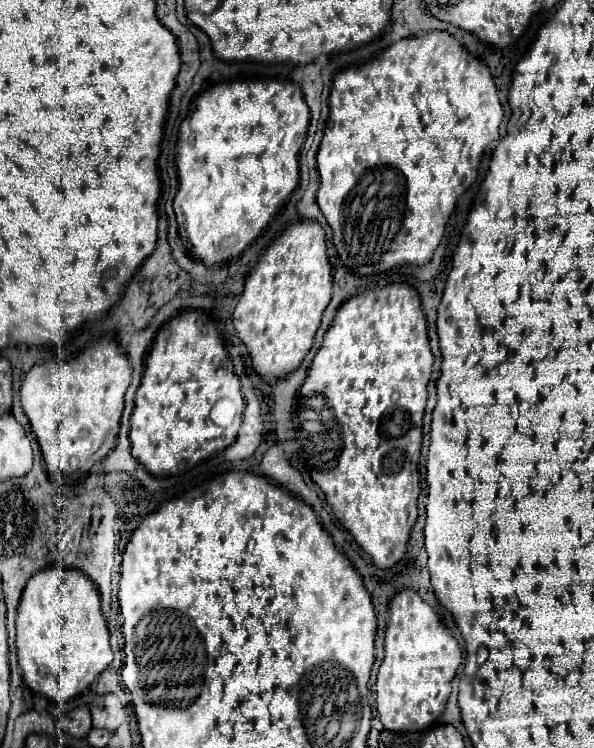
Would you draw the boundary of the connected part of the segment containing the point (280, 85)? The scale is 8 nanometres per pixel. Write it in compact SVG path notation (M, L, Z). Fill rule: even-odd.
M278 79L224 81L224 83L218 83L218 85L212 85L196 97L196 107L182 121L178 143L176 143L176 169L178 169L180 187L178 187L178 193L174 197L174 213L176 213L176 219L178 219L178 235L182 239L182 245L188 249L188 253L194 259L206 263L208 267L212 267L216 263L226 263L226 261L238 257L258 237L258 233L270 223L274 213L288 201L288 195L298 185L298 153L300 153L302 143L306 139L308 123L310 123L310 111L308 111L308 105L304 101L302 87L298 83L294 84L290 81Z

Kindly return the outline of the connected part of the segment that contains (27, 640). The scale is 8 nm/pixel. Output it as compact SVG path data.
M48 567L32 575L20 597L16 617L16 647L24 683L32 691L36 691L36 694L56 704L63 704L70 697L84 693L98 679L98 675L112 663L110 633L100 609L100 595L96 591L96 585L88 579L88 575L76 569L60 567Z

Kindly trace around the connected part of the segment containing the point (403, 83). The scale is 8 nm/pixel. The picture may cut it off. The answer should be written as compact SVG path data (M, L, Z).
M432 31L428 35L414 35L412 39L402 39L400 43L392 43L388 49L380 52L378 57L362 63L362 65L352 65L340 73L336 73L332 81L332 91L330 91L330 115L326 121L324 137L320 143L320 149L316 153L316 163L318 163L318 175L320 175L320 189L316 193L316 201L320 211L324 213L328 225L334 231L334 247L338 251L340 261L354 271L356 275L372 275L380 273L384 269L396 267L396 265L424 265L432 259L434 249L438 247L446 221L450 213L456 207L456 199L476 181L478 175L478 165L484 149L500 137L500 123L504 119L502 105L496 97L496 85L492 81L490 69L468 49L460 39L454 35L448 35L446 31Z

